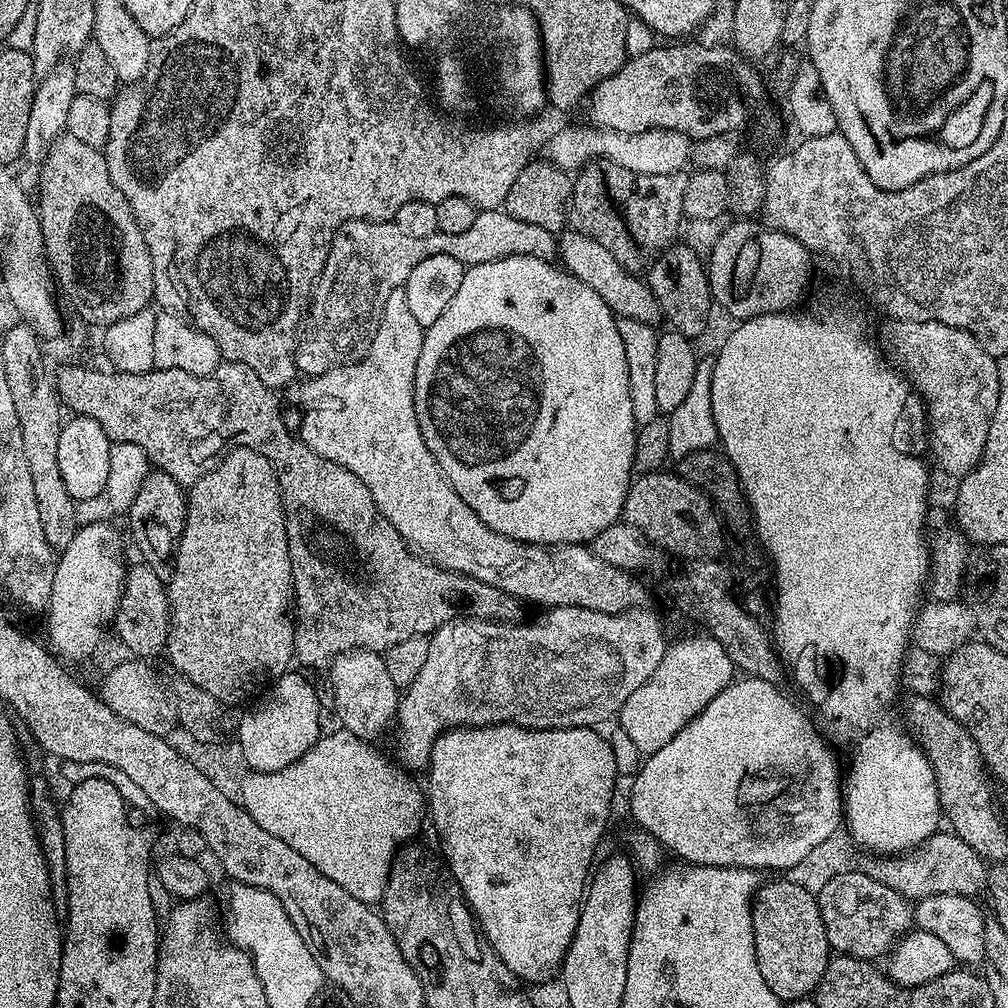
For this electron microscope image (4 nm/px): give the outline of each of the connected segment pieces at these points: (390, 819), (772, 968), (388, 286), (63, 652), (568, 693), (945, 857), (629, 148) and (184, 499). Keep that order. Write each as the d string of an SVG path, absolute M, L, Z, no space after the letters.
M337 727L335 731L325 731L319 737L324 741L324 768L300 768L300 784L246 784L242 781L242 802L246 811L254 818L254 822L258 822L258 826L262 826L262 830L270 830L270 834L274 834L274 838L282 838L282 842L286 842L286 846L298 850L298 854L302 854L302 858L306 858L306 862L313 864L326 878L338 882L338 886L342 886L342 890L354 894L354 898L358 898L363 904L376 906L384 896L388 885L388 875L392 869L392 859L396 857L396 852L415 837L412 835L419 830L423 820L425 823L426 796L421 785L419 788L410 777L403 776L403 774L408 774L401 771L395 763L392 765L382 753L375 752L369 741L358 738L353 732L347 732L342 727Z
M796 880L761 883L752 898L752 933L758 970L773 994L782 1002L811 997L830 959L819 899Z
M480 210L477 211L474 224L462 234L446 234L438 231L426 238L410 238L406 230L402 230L388 218L351 220L338 229L332 237L332 243L327 245L326 251L328 257L320 277L312 288L306 319L302 324L302 335L296 345L296 370L304 378L320 376L341 364L359 361L372 344L390 294L405 287L410 272L427 256L453 255L465 266L498 262L511 256L533 256L539 260L551 261L557 255L558 240L555 233L550 230L542 226L530 226L530 222L522 222L506 210Z
M81 523L76 529L74 538L70 538L70 542L59 553L55 565L54 586L46 609L49 640L47 643L51 651L65 661L84 660L87 656L95 654L96 647L104 636L104 627L107 624L109 627L115 621L116 608L120 605L120 591L124 588L126 571L124 548L120 545L120 536L108 524Z
M566 606L565 608L550 608L537 618L533 624L517 622L514 624L495 624L493 620L469 620L461 618L446 622L442 627L431 633L426 650L426 662L422 670L418 670L418 676L414 678L409 688L403 689L400 704L396 707L395 723L400 724L400 733L396 736L396 752L400 755L399 763L405 769L427 769L428 759L432 753L432 747L436 739L449 728L481 728L491 724L513 724L523 728L596 728L603 720L608 720L619 713L620 708L658 670L658 662L662 662L666 639L664 640L664 628L660 620L652 612L647 612L647 607L631 608L628 612L618 614L602 613L598 610L586 610L578 606Z
M937 830L930 839L923 840L915 850L899 854L868 854L865 857L862 871L867 876L890 886L890 890L914 902L934 894L958 894L976 898L979 897L979 892L981 895L985 891L988 883L988 868L984 857L977 854L970 846L966 846L966 842L962 842L962 838L958 838L951 830Z
M599 126L564 128L548 140L548 156L560 170L573 170L591 160L609 160L612 166L629 173L641 172L647 178L668 178L690 160L690 140L682 133L652 128L646 132L626 132Z
M159 470L149 471L132 503L127 507L128 528L132 531L132 540L136 543L137 550L140 551L139 559L165 582L172 577L172 561L187 513L188 497L185 489L174 482L170 474Z

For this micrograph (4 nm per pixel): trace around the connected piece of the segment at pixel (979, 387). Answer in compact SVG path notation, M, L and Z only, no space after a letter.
M889 319L884 340L895 367L916 388L928 407L928 432L932 435L932 456L953 478L976 467L986 446L990 418L998 406L997 357L986 354L966 330L946 326L937 320L914 322Z

